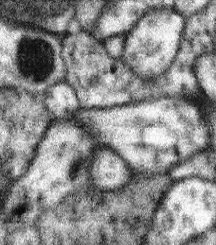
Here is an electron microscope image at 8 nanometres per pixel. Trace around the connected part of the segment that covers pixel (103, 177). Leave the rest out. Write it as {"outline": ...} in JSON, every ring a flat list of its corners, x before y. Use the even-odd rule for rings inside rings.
{"outline":[[102,146,96,152,92,173,96,188,109,192,127,187,133,181,136,170,113,147]]}

